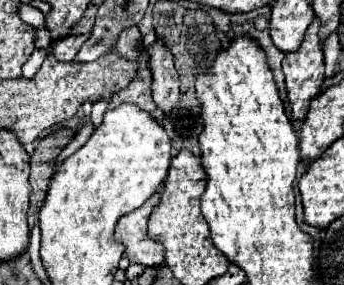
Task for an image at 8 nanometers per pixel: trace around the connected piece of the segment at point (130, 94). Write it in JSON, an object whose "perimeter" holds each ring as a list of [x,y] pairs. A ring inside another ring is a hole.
{"perimeter":[[[141,63],[135,81],[131,81],[131,85],[127,89],[123,89],[111,97],[109,109],[119,107],[121,103],[135,103],[137,107],[141,107],[147,113],[155,111],[157,105],[151,99],[151,73],[149,73],[149,67],[145,63]]]}

